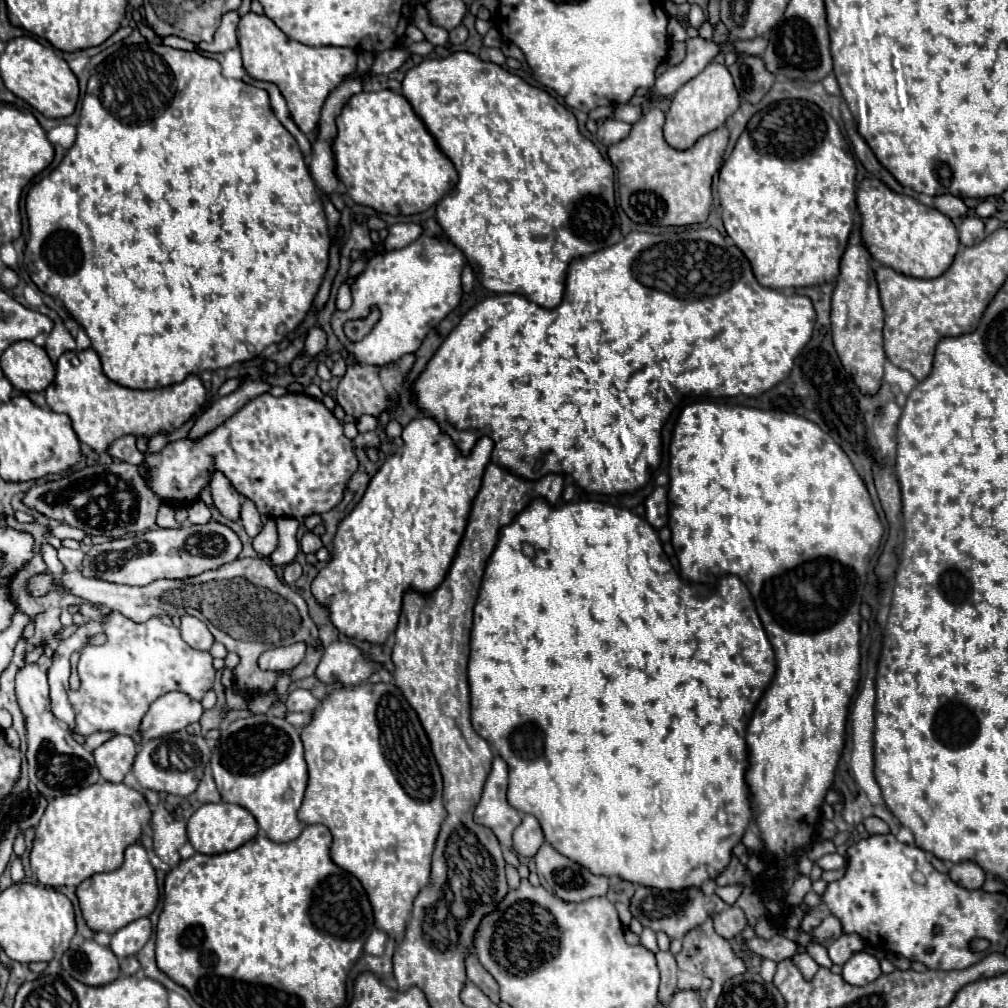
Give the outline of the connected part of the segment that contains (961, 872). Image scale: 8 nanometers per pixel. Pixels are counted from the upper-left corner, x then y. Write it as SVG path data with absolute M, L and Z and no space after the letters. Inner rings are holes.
M970 860L958 862L958 864L952 864L950 878L968 890L976 890L976 888L982 888L984 884L984 870Z

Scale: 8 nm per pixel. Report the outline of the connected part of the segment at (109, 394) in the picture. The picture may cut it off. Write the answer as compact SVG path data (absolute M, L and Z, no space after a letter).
M88 348L60 356L56 362L56 378L46 388L46 402L54 412L68 414L78 440L88 444L94 452L102 454L120 436L136 434L152 438L154 434L180 428L206 402L206 390L196 374L188 376L184 382L154 390L124 388L106 378L98 354Z

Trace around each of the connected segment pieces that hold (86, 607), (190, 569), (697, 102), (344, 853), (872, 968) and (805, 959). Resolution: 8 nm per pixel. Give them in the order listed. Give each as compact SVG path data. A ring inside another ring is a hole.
M80 604L78 606L78 612L86 618L86 620L104 620L106 616L108 616L108 612L104 610L104 608L94 608L94 606L90 606L90 604ZM104 616L104 618L102 618Z
M214 520L204 526L186 524L180 530L158 528L146 534L138 534L134 538L120 538L92 546L84 558L84 576L94 576L106 582L128 586L146 586L158 578L190 578L206 570L216 570L236 560L240 550L240 538L228 526Z
M710 62L696 78L688 80L670 102L664 124L664 138L678 150L690 148L702 134L708 134L726 124L726 120L738 110L740 96L734 88L734 80L724 64Z
M362 682L354 688L336 688L330 694L326 694L324 700L320 702L320 706L312 712L312 720L306 726L302 726L300 738L302 738L302 744L304 744L304 756L306 756L306 764L308 764L308 788L306 788L302 806L298 810L298 818L304 824L324 824L324 826L330 828L330 832L334 836L332 848L330 848L330 858L340 868L348 870L350 874L354 874L362 882L362 886L364 886L364 890L366 890L366 894L372 902L372 908L374 908L376 928L386 932L388 936L392 936L394 940L400 940L402 934L404 934L404 928L406 928L406 918L410 914L412 902L414 902L416 894L430 880L430 856L432 856L432 850L434 850L436 836L440 832L440 824L446 818L446 808L442 804L442 776L440 776L438 764L432 756L428 736L426 736L414 708L406 702L404 694L400 692L400 688L396 684L392 684L392 682L390 684Z
M858 952L854 954L842 970L842 976L846 982L854 984L854 986L866 986L870 982L874 982L878 976L882 974L880 970L880 962L876 956L868 954L868 952Z
M798 952L796 956L794 956L794 964L796 964L796 968L804 974L804 978L806 980L812 980L812 976L818 972L818 964L812 960L812 956L808 954L808 952Z

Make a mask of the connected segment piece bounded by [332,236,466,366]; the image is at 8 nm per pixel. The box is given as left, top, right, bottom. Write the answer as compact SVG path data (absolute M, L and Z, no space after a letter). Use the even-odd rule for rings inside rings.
M420 236L416 242L390 252L378 252L370 258L366 270L352 282L352 308L332 314L332 330L362 364L388 364L400 360L408 352L416 352L428 330L450 314L462 296L460 274L464 268L464 254L452 244L432 236ZM376 304L382 312L380 322L360 342L350 342L342 332L346 320L364 318L370 306Z

